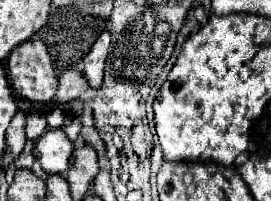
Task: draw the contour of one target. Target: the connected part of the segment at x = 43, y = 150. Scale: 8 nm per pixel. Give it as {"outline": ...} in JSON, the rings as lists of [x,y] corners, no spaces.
{"outline":[[[49,129],[41,139],[35,141],[33,155],[37,157],[43,171],[49,175],[63,175],[69,169],[73,143],[61,129]]]}

